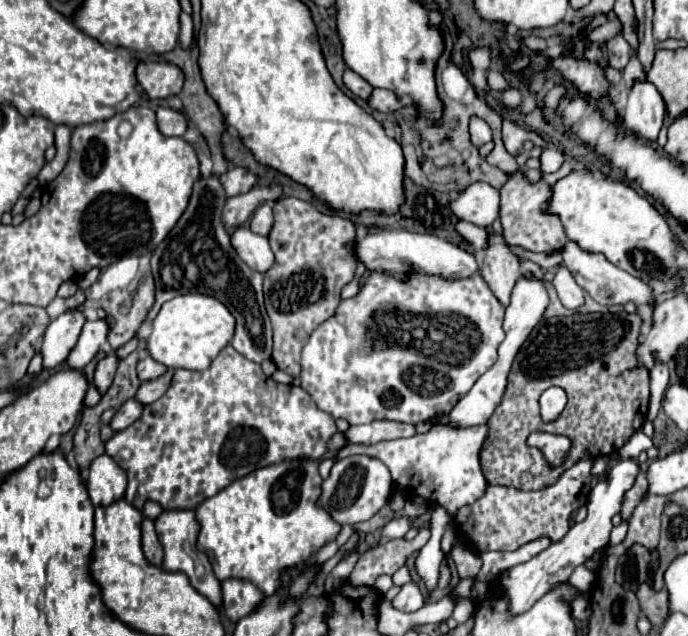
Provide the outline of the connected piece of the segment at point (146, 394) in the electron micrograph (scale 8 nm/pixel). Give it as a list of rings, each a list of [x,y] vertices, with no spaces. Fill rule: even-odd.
[[[169,368],[163,376],[159,376],[155,380],[149,380],[149,382],[143,382],[141,388],[137,390],[137,396],[135,398],[141,404],[153,404],[155,400],[159,400],[167,392],[167,388],[171,384],[171,378],[173,378],[173,370]]]

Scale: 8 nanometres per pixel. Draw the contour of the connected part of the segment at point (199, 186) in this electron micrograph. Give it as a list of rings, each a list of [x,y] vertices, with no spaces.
[[[217,174],[207,178],[199,178],[193,184],[193,194],[189,204],[175,224],[175,228],[167,234],[165,244],[159,244],[151,256],[151,270],[155,278],[155,304],[147,314],[145,324],[157,316],[163,302],[187,294],[207,294],[223,302],[229,312],[235,316],[235,334],[233,334],[233,348],[253,362],[263,362],[271,358],[271,322],[265,312],[263,304],[263,274],[249,268],[233,250],[229,242],[229,230],[223,224],[223,206],[227,202],[225,188]]]

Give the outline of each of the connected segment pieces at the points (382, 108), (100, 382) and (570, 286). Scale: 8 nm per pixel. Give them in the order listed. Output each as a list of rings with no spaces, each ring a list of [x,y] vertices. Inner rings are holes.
[[[375,88],[373,96],[369,98],[369,106],[379,110],[379,112],[395,112],[395,110],[403,108],[403,102],[397,98],[395,92],[383,90],[383,88]]]
[[[115,352],[107,354],[103,360],[99,360],[99,364],[95,368],[95,382],[93,384],[99,388],[101,394],[105,394],[105,388],[109,388],[109,384],[113,382],[117,364],[119,364],[119,356]]]
[[[563,264],[559,266],[559,270],[557,270],[557,274],[555,274],[553,286],[555,286],[555,290],[557,290],[563,306],[575,310],[575,308],[579,308],[579,306],[583,304],[585,290],[577,286],[577,282],[575,282],[573,276],[571,276],[571,272],[569,272]]]

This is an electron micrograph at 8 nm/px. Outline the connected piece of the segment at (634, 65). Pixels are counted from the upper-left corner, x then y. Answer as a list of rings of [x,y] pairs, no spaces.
[[[633,54],[623,70],[623,78],[626,87],[630,90],[633,87],[635,80],[644,80],[646,76],[647,73],[644,71],[637,55]]]

